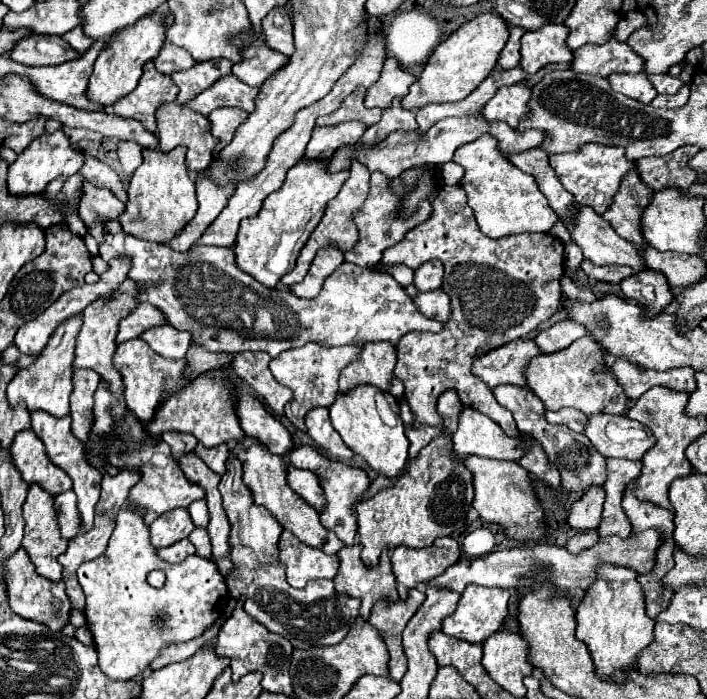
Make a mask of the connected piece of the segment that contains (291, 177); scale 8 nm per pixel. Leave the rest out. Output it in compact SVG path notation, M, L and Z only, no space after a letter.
M299 160L287 174L285 184L265 198L259 214L241 220L235 244L237 266L267 288L275 288L279 278L293 270L295 260L307 238L319 224L327 202L341 190L347 178L349 170L325 172L325 160Z

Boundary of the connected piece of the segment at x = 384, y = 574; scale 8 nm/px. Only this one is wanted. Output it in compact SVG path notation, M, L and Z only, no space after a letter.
M345 546L345 548L341 548L341 552L337 552L337 554L339 554L341 564L339 564L337 576L333 578L335 590L341 592L341 594L349 594L349 596L353 596L353 598L359 598L359 600L361 600L359 612L361 612L361 616L363 616L365 620L369 618L371 608L373 608L373 604L375 604L379 598L387 598L387 600L391 600L391 602L399 600L397 582L395 582L395 574L393 574L393 570L391 570L391 560L389 560L389 550L381 552L381 558L379 558L379 562L377 562L375 568L369 568L369 566L363 564L363 560L361 560L361 546Z

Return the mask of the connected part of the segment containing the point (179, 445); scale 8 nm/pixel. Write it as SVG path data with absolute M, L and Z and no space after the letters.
M165 432L163 440L171 446L175 460L179 460L187 452L193 452L195 446L197 446L197 440L193 440L193 436L181 434L181 432Z

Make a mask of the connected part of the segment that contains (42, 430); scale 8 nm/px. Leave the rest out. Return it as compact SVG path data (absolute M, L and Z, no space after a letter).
M31 412L31 422L33 422L31 428L35 430L35 434L43 440L51 462L53 462L55 466L59 466L61 470L65 470L65 472L71 476L71 480L73 480L73 492L77 494L79 512L81 512L81 532L79 532L79 534L85 534L85 532L91 530L91 526L93 526L95 504L97 504L97 500L99 500L101 472L97 472L97 468L91 468L91 464L85 460L83 442L73 436L69 416L57 418L57 416L49 416L47 412Z

